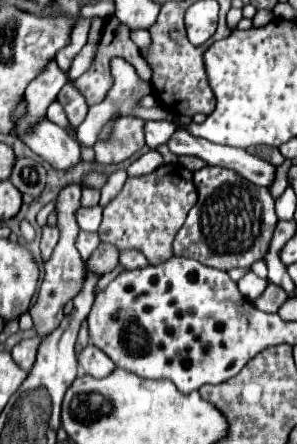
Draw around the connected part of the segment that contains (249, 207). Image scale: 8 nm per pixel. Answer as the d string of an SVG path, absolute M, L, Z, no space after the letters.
M210 165L194 171L194 183L198 187L198 203L192 207L184 227L174 239L174 255L196 259L222 271L232 267L248 269L254 261L264 259L278 223L268 187L258 187L256 195L256 187L236 171Z

